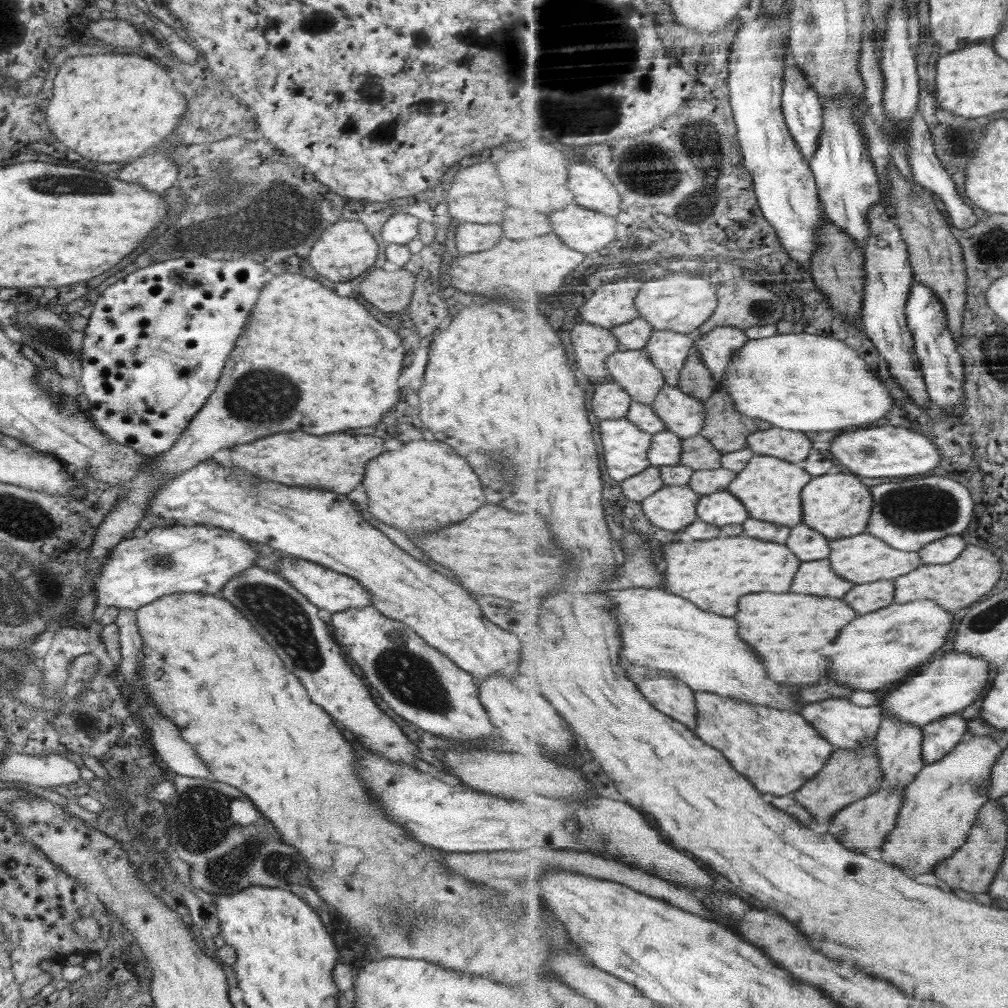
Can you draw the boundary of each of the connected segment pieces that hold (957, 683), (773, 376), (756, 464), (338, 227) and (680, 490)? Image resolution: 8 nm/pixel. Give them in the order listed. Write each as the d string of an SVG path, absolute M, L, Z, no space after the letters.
M951 652L940 656L928 665L916 678L906 681L897 690L893 690L883 698L882 707L885 717L898 717L904 723L926 726L948 714L962 713L974 700L978 700L984 692L994 663L988 658L976 657L970 653Z
M780 333L779 336L751 340L733 356L720 387L732 395L740 412L770 420L780 428L805 433L866 426L884 418L896 404L889 386L871 371L870 364L855 348L836 337L808 333Z
M758 455L739 474L738 480L727 489L743 500L751 512L751 518L792 527L804 523L803 492L816 477L801 464L776 456Z
M340 220L336 224L330 224L324 230L320 240L314 244L308 260L320 276L324 276L334 283L348 282L366 272L376 262L378 253L376 240L372 233L368 232L365 224L360 224L356 220Z
M689 484L684 486L668 486L641 501L649 524L682 532L699 518L699 502L701 494Z

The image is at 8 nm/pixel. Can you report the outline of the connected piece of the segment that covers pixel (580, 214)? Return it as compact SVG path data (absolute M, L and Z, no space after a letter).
M570 204L564 210L550 214L554 232L572 248L580 252L600 252L619 235L619 220L602 212Z

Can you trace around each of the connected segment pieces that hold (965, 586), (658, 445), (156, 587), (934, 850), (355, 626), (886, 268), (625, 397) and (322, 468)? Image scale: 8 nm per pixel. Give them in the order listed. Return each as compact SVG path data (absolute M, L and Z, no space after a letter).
M969 546L959 559L950 564L923 564L910 574L895 579L895 602L908 604L918 600L935 600L948 610L967 611L1000 584L1002 572L1004 566L994 552L978 546Z
M669 429L655 434L649 456L653 466L680 465L684 454L683 440L679 434Z
M197 524L192 526L184 525L167 525L164 527L151 528L146 531L146 535L141 538L137 537L126 537L123 538L116 546L111 550L111 553L105 560L105 565L101 566L99 575L93 580L93 594L95 594L95 601L98 604L99 609L103 609L108 606L115 606L116 608L127 608L128 610L138 610L140 607L150 604L154 600L158 600L161 596L168 596L168 594L174 594L174 592L206 592L206 594L216 594L218 590L224 588L224 584L234 578L236 574L240 574L245 570L248 570L252 565L256 564L256 559L259 554L249 544L249 542L242 536L238 536L231 531L224 530L223 528L207 526L203 524Z
M976 736L976 738L973 737L972 740L966 743L960 743L954 751L952 751L950 754L947 754L936 764L926 765L923 768L923 771L915 780L915 782L912 783L911 786L908 788L908 792L906 792L905 803L903 806L903 810L900 811L898 826L891 832L887 843L882 847L881 858L884 861L889 862L890 864L895 864L905 871L908 870L908 872L913 876L916 876L918 874L926 874L926 872L932 873L939 866L941 861L952 858L958 851L961 850L963 844L966 844L968 842L969 836L971 835L971 830L975 827L976 821L979 818L980 811L982 811L983 808L987 806L988 802L992 800L992 769L995 769L998 759L1003 756L1005 750L1006 749L1002 748L1002 746L998 744L998 738L990 738L990 736L982 738Z
M371 604L364 608L332 613L330 629L335 641L342 646L344 656L349 656L356 662L364 671L364 678L370 686L376 688L384 702L404 720L420 726L426 732L452 740L466 742L492 734L494 726L490 724L488 714L478 699L480 686L476 678L458 668L452 660L436 651L436 648L426 644L407 624L380 614Z
M884 202L878 203L870 214L871 238L868 239L868 245L864 249L867 264L867 296L863 308L864 328L876 343L881 356L889 362L896 382L910 392L912 400L920 406L935 406L927 387L923 364L917 351L917 342L908 324L907 306L915 284L911 252L908 250L908 244L904 242L902 228Z
M611 380L598 384L593 399L593 412L599 419L618 420L628 416L635 400L621 384Z
M280 432L228 449L233 466L239 466L262 480L293 487L324 489L347 495L364 479L365 466L375 456L386 452L378 436L350 436L344 432L310 436L306 432Z

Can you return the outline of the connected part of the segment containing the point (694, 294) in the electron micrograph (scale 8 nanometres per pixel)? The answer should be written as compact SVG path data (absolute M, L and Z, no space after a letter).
M674 274L650 280L644 284L637 298L637 305L643 317L651 321L657 331L675 331L686 335L697 334L715 315L719 304L716 286L708 284L706 278L694 274Z

